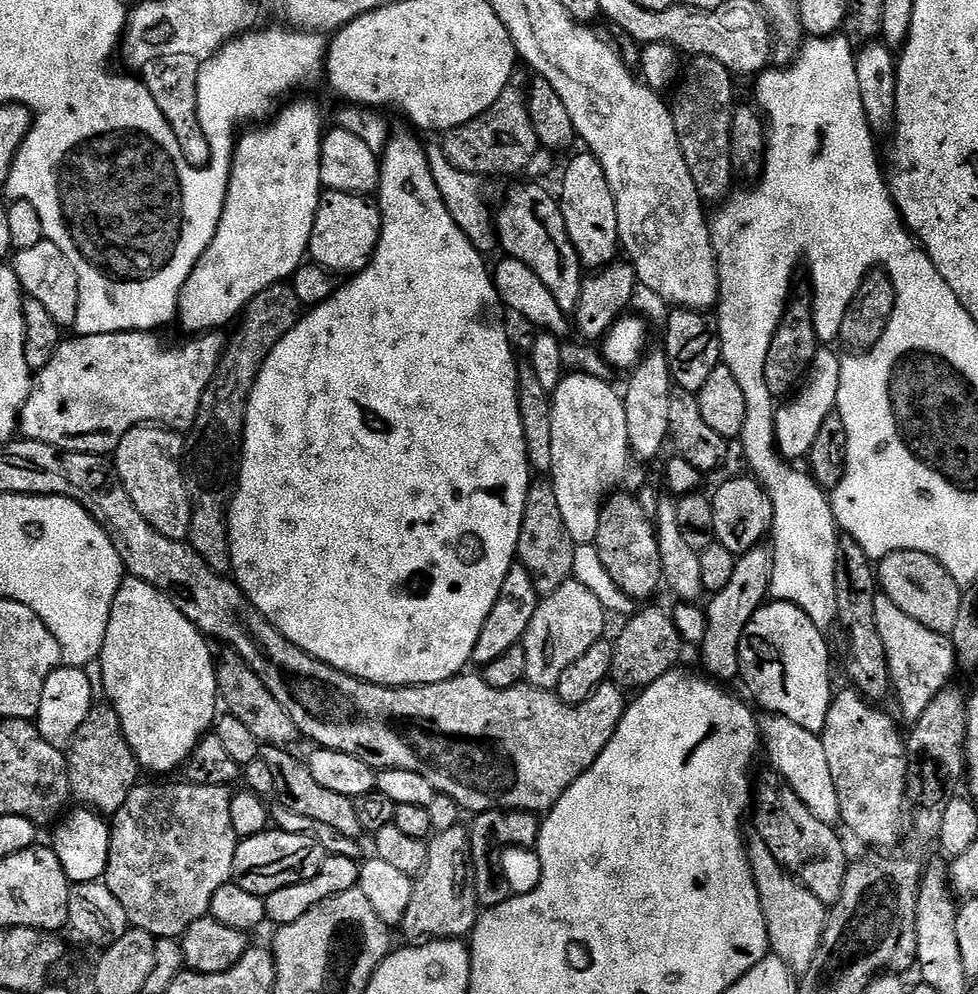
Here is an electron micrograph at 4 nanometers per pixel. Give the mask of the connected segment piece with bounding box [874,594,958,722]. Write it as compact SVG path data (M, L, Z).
M877 595L874 602L874 622L878 622L878 634L882 638L882 646L886 646L886 658L888 659L888 669L892 675L892 686L894 696L900 699L900 712L908 719L908 722L915 721L917 716L930 706L930 702L943 688L949 687L953 683L952 675L958 672L956 663L956 652L952 648L952 641L947 636L938 634L934 630L926 630L922 622L914 622L910 614L904 614L890 599L889 596Z

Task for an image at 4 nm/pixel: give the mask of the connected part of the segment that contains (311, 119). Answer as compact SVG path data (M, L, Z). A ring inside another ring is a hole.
M308 100L287 104L271 117L268 123L272 124L253 127L256 128L253 132L245 136L243 133L237 139L236 150L230 156L232 172L228 176L228 194L220 229L214 234L202 258L198 258L190 278L186 278L180 291L178 324L180 320L188 334L203 334L209 330L223 329L223 324L231 325L258 294L292 278L309 255L308 243L322 195L320 142L324 138L326 125L320 117L318 105Z

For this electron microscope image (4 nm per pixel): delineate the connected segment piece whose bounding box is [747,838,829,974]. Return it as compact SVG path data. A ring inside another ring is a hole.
M753 840L753 844L747 845L748 865L752 868L752 877L762 902L771 951L775 959L784 961L793 973L803 974L810 970L818 954L822 934L828 925L829 909L780 863L765 840Z

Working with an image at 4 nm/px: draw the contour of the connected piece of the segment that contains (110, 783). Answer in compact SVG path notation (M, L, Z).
M102 702L102 705L93 705L90 714L87 715L86 722L79 727L78 734L72 740L67 751L68 773L70 774L71 797L79 805L93 808L96 812L104 816L113 816L121 809L122 803L130 796L130 790L136 788L141 775L141 768L133 751L130 750L129 743L125 740L122 730L121 719L111 705Z

